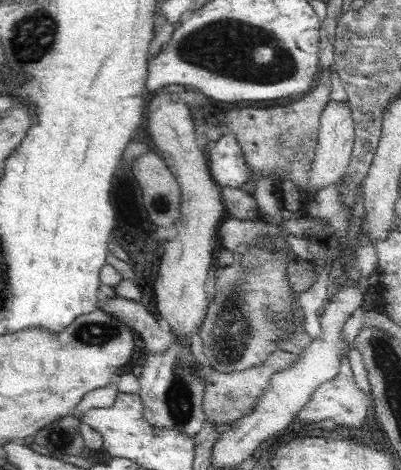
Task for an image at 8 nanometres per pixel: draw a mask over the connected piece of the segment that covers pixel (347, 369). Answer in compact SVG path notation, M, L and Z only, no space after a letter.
M344 360L342 362L342 368L340 368L340 374L320 386L319 390L312 395L312 399L308 402L307 407L303 409L303 412L298 416L298 422L304 422L304 420L310 420L310 422L320 422L324 419L332 419L338 428L361 428L365 425L368 418L368 412L370 406L373 404L373 399L358 386L353 376L353 370L349 365L349 361Z

